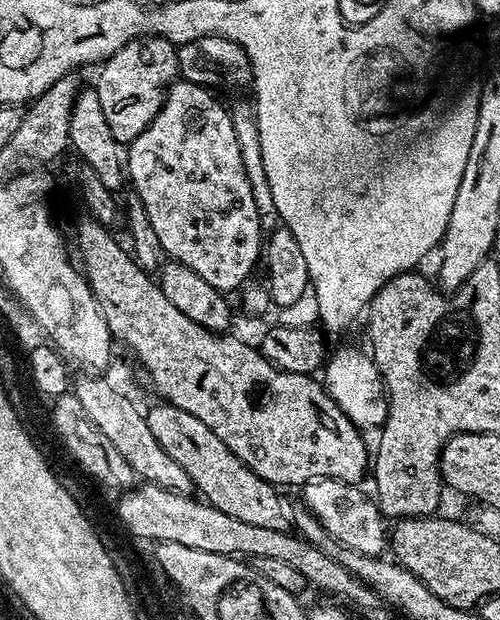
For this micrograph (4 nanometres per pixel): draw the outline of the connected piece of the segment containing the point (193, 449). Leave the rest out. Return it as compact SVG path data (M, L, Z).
M156 402L146 415L150 434L158 438L158 446L186 470L192 479L192 487L207 503L213 504L222 514L230 514L230 518L238 518L238 522L250 522L250 526L266 526L266 530L289 531L290 512L284 509L284 500L279 496L277 485L266 482L254 474L235 456L202 422L202 418L194 418L194 414L186 414L186 410L178 410L178 406L167 402Z

